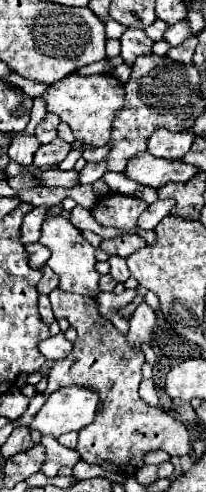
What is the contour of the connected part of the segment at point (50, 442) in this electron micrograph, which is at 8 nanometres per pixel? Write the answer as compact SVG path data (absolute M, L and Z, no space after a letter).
M41 436L41 444L47 450L47 460L43 462L41 472L57 472L59 468L66 465L73 467L81 460L75 450L63 448L53 436Z

